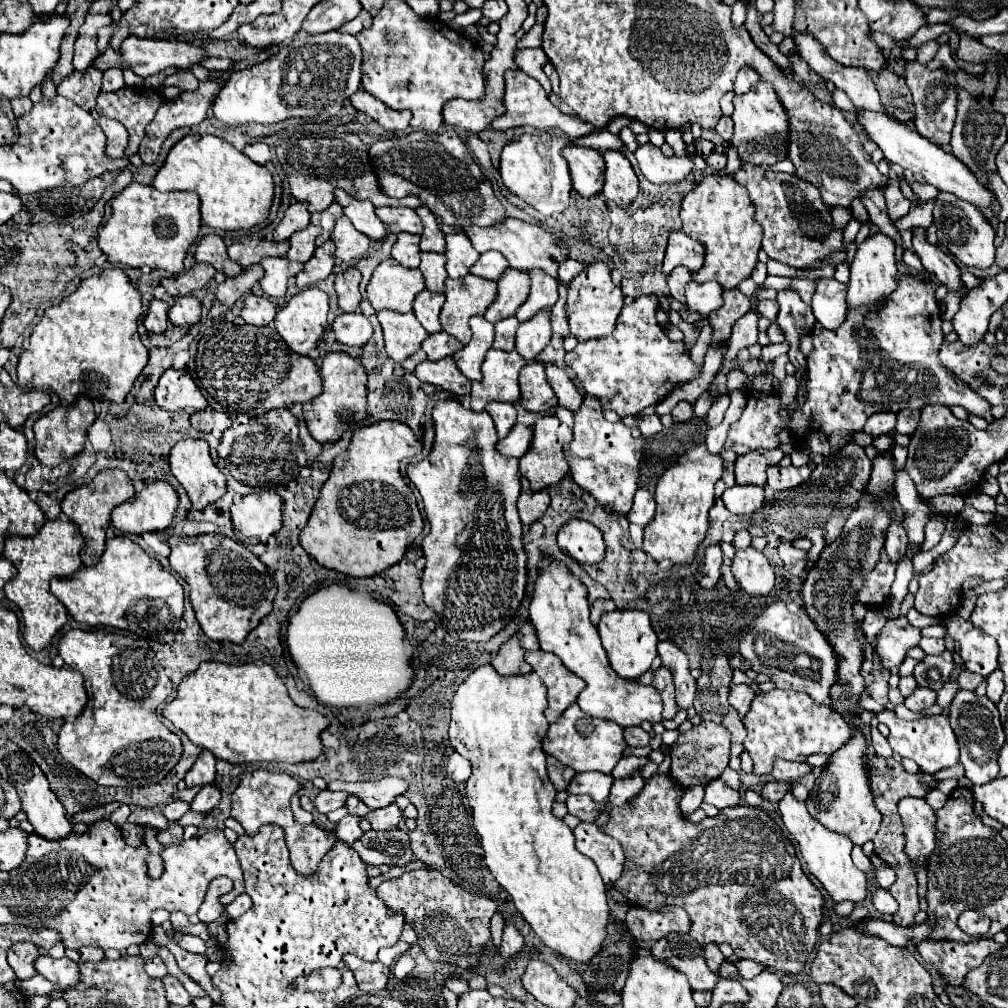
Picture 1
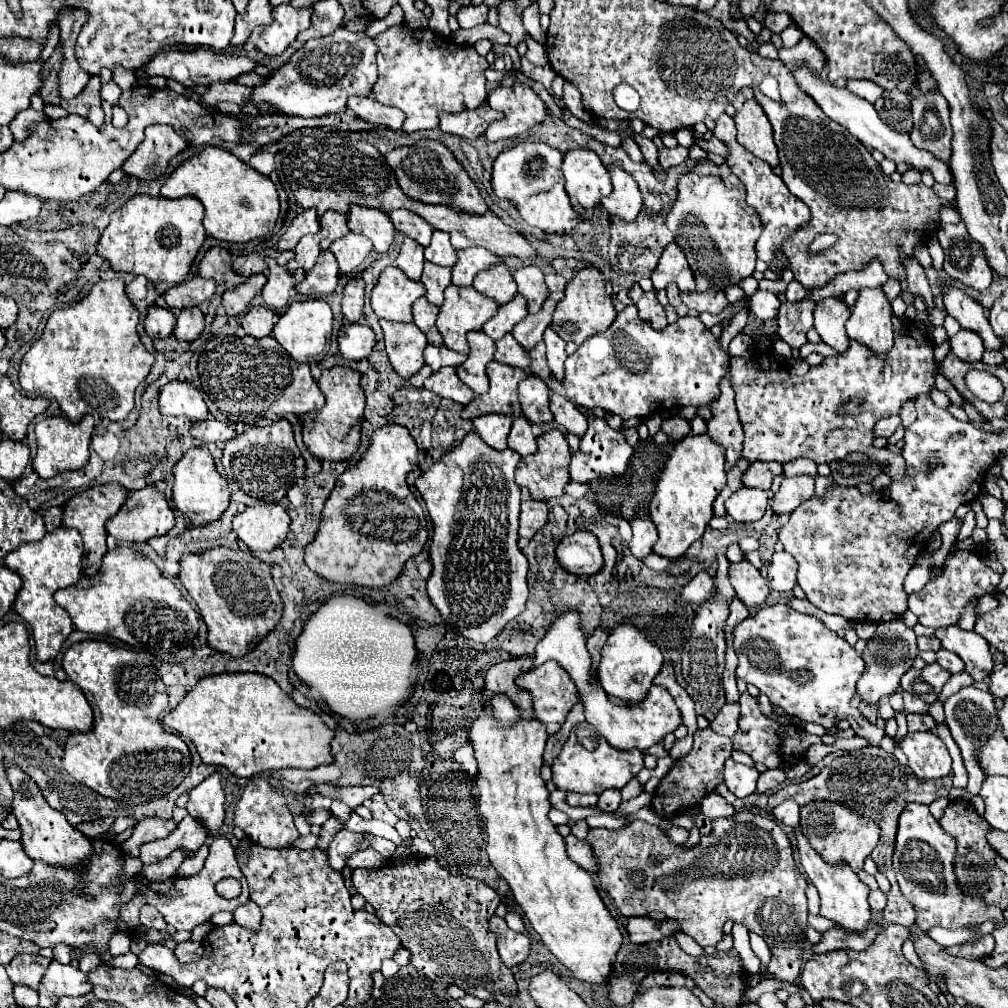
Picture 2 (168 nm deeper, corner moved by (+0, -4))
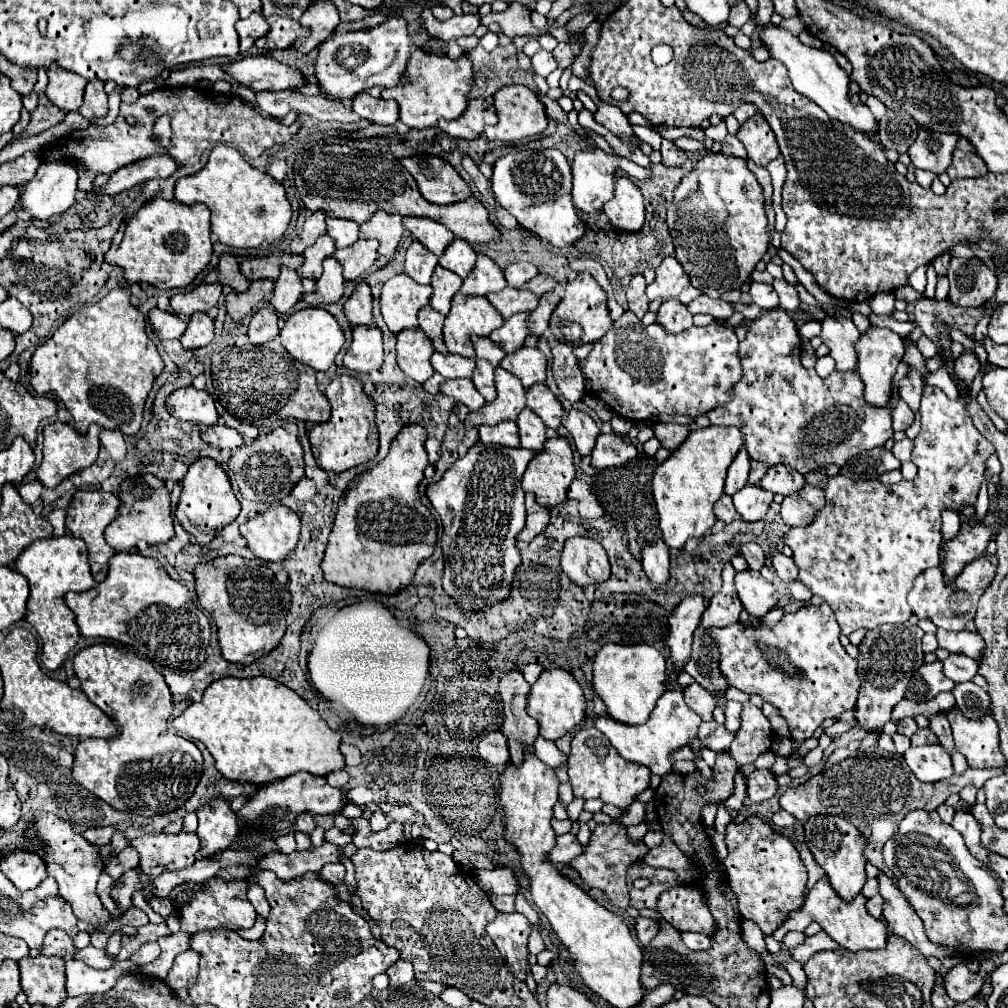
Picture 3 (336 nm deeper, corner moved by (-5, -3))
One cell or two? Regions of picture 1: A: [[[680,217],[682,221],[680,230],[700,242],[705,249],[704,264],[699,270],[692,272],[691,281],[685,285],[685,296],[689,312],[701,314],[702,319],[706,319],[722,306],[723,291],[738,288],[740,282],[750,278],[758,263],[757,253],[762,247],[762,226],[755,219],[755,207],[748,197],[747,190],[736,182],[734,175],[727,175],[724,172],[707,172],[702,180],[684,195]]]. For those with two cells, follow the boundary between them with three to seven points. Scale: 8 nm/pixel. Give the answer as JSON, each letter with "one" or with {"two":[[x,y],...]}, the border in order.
{"A":{"two":[[692,279],[699,283],[713,280],[724,290]]}}

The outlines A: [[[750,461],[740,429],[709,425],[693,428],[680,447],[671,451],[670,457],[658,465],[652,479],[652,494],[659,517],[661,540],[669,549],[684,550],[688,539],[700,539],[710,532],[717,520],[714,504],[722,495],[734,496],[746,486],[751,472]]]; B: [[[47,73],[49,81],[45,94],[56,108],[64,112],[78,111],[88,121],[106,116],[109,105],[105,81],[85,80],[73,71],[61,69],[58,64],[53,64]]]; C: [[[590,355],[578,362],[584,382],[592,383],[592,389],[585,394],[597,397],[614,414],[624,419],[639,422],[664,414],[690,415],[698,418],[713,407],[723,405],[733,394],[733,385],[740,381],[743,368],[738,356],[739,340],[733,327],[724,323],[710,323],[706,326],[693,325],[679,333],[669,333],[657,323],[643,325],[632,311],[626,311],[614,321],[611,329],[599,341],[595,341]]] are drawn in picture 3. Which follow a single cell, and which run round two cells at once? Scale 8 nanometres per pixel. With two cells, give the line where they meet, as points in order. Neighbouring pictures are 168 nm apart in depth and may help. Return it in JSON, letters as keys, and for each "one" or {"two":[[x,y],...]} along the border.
{"A":{"two":[[744,446],[735,454],[727,468],[722,489],[725,493]]},"B":{"two":[[88,81],[85,84],[81,105],[78,110]]},"C":"one"}

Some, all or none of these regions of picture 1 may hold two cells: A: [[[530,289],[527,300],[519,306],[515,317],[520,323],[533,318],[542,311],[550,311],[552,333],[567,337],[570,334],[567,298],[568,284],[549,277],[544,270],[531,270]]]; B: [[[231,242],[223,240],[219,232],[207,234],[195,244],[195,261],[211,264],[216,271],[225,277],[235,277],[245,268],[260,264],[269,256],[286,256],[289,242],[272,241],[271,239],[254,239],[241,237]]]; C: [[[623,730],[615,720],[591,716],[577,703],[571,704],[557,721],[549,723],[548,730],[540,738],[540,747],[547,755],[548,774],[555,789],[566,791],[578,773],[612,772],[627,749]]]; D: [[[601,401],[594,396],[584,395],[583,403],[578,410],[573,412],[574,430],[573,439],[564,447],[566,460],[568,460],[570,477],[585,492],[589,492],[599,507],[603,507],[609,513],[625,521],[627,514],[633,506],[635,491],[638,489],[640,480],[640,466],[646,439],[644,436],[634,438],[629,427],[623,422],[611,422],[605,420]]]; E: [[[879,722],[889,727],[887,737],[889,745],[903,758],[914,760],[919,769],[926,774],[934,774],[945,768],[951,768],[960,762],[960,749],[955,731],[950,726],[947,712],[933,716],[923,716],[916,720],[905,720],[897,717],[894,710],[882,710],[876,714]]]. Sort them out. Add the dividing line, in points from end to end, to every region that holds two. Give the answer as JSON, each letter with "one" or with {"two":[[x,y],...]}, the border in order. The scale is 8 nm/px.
{"A":{"two":[[559,281],[557,284],[557,299],[550,310]]},"B":{"two":[[228,244],[227,254],[243,269]]},"C":{"two":[[547,755],[553,755],[568,769],[578,772]]},"D":"one","E":"one"}

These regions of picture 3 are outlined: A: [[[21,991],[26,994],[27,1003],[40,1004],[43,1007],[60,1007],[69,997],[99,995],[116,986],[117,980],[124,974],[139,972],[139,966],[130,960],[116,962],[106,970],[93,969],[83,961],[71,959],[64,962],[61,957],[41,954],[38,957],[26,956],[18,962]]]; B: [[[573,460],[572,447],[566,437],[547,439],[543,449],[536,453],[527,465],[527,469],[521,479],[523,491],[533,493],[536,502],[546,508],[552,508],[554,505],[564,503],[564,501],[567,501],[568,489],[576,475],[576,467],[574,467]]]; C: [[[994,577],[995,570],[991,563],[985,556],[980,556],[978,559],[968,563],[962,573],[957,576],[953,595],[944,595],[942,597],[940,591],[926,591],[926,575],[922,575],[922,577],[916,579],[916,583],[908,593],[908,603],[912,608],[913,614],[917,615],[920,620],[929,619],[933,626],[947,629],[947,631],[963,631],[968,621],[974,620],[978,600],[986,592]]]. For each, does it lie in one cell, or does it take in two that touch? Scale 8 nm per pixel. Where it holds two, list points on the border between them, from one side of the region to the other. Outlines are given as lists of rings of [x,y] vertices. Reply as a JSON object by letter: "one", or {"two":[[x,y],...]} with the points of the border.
{"A":{"two":[[65,962],[64,988],[69,996]]},"B":"one","C":"one"}

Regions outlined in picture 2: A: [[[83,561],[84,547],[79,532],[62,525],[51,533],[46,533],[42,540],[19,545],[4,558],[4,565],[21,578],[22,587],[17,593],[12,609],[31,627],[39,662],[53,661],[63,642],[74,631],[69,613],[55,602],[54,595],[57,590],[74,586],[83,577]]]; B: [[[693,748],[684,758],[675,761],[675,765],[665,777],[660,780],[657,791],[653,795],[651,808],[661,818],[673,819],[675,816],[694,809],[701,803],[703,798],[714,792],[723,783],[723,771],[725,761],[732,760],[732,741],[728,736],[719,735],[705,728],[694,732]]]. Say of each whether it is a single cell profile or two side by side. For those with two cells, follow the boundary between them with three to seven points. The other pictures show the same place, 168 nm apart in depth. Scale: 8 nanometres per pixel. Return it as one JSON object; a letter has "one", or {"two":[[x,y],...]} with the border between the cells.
{"A":"one","B":"one"}

